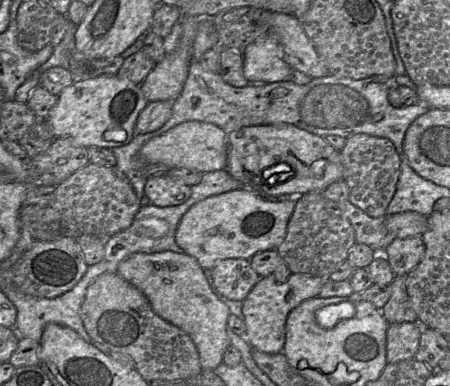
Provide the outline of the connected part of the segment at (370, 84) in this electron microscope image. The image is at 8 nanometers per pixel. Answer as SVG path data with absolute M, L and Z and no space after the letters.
M191 59L188 76L181 93L173 101L169 120L156 131L144 134L136 132L128 144L110 149L116 156L116 167L129 179L143 204L148 203L144 194L147 178L142 175L141 168L148 163L139 157L141 148L148 140L187 121L214 124L227 134L245 127L271 124L290 124L321 137L337 135L348 138L363 133L389 139L402 162L405 155L402 146L406 131L413 121L428 109L419 104L393 107L389 102L388 92L394 85L395 76L373 75L356 80L329 74L312 78L306 85L297 85L292 80L286 80L264 84L249 83L238 88L224 82L219 74L204 70L197 60Z

